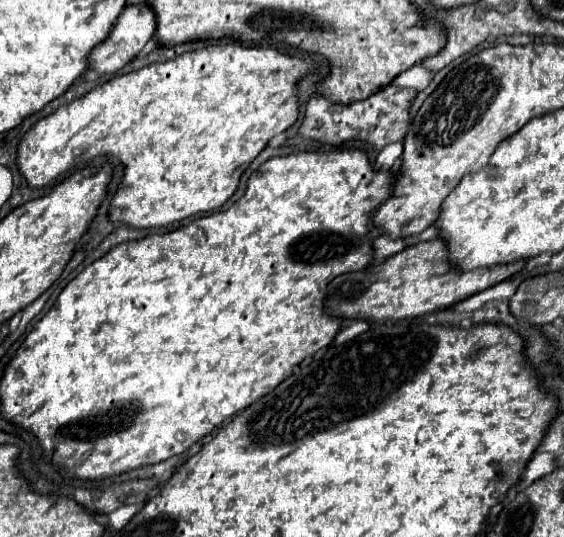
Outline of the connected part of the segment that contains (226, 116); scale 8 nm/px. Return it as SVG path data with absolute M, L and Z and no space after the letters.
M219 44L219 46L207 46L207 48L199 48L195 52L185 52L181 56L177 56L171 62L163 62L163 64L149 64L137 72L131 74L123 74L123 76L115 76L113 80L97 86L95 90L91 90L89 94L85 94L83 98L61 106L57 112L53 112L51 116L39 120L21 140L19 144L19 154L17 154L17 164L19 164L19 172L27 178L29 186L33 188L43 188L47 184L51 184L53 180L57 180L63 172L63 176L67 176L75 166L79 164L87 164L91 158L95 156L107 156L113 154L117 156L123 164L125 164L125 174L121 180L121 186L111 202L111 210L109 216L113 220L115 226L133 226L133 228L161 228L161 226L169 226L173 222L179 222L187 216L199 214L199 212L209 212L209 210L217 210L221 208L237 190L239 186L239 178L241 174L249 168L249 164L261 154L261 150L267 146L267 142L275 136L281 134L283 130L287 130L289 126L293 126L297 122L299 116L299 88L297 82L301 78L305 78L307 74L317 72L317 64L305 56L289 56L289 54L281 54L277 48L273 46L239 46L239 44Z

